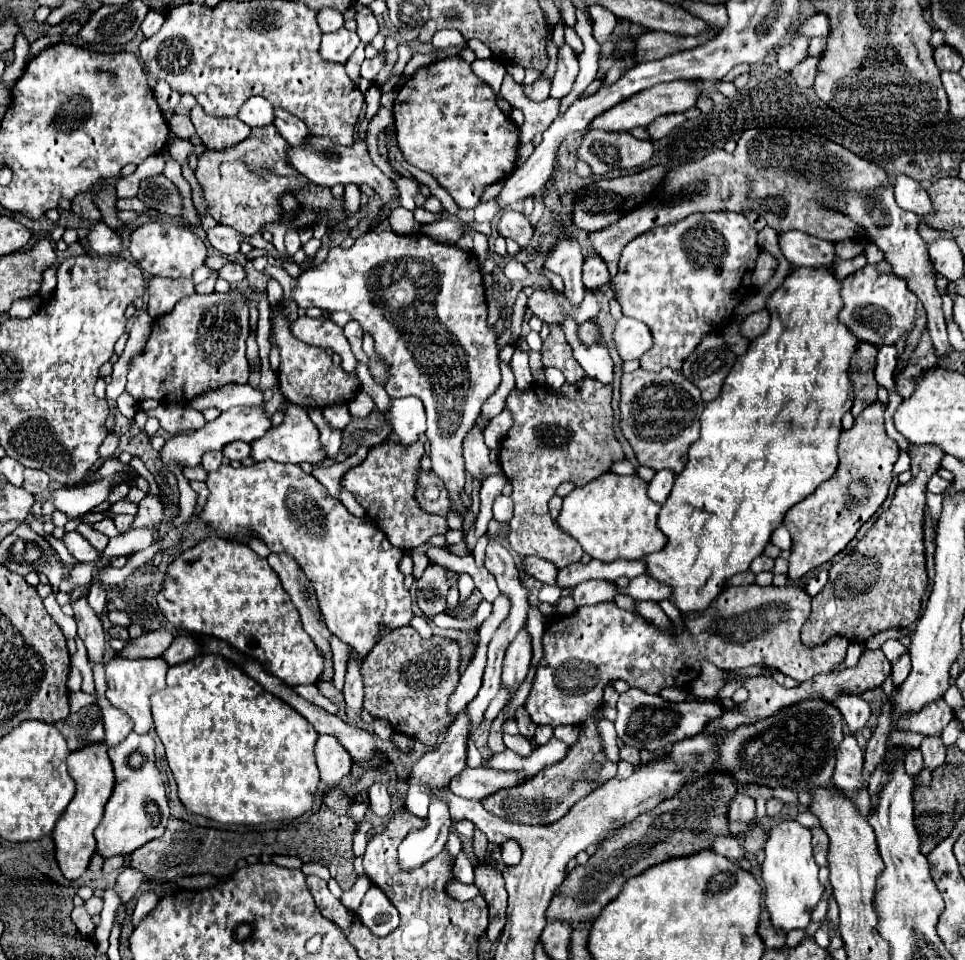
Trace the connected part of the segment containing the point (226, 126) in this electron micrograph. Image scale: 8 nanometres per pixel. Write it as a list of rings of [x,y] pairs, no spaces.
[[[194,106],[192,124],[196,134],[202,138],[202,144],[210,150],[226,150],[238,142],[242,142],[250,134],[250,126],[234,118],[214,118],[202,110],[202,106]]]

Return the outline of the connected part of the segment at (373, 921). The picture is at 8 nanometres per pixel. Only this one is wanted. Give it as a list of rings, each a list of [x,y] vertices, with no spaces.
[[[370,886],[364,896],[364,902],[356,910],[356,916],[376,936],[388,936],[394,928],[398,928],[400,922],[398,910],[378,886]]]

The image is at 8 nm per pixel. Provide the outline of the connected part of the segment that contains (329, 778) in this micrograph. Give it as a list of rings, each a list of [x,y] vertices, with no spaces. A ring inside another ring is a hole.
[[[328,734],[318,736],[314,752],[316,752],[320,778],[326,786],[338,786],[340,782],[346,780],[346,776],[350,776],[354,760],[336,738],[330,738]]]

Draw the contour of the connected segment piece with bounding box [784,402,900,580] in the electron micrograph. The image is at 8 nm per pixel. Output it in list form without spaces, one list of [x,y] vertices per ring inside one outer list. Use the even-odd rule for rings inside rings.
[[[876,402],[868,406],[848,432],[840,434],[838,470],[810,498],[794,504],[784,518],[792,536],[792,554],[788,558],[788,580],[798,580],[812,568],[832,560],[856,536],[860,526],[880,508],[892,482],[892,466],[898,460],[898,444],[884,430],[884,410]]]

